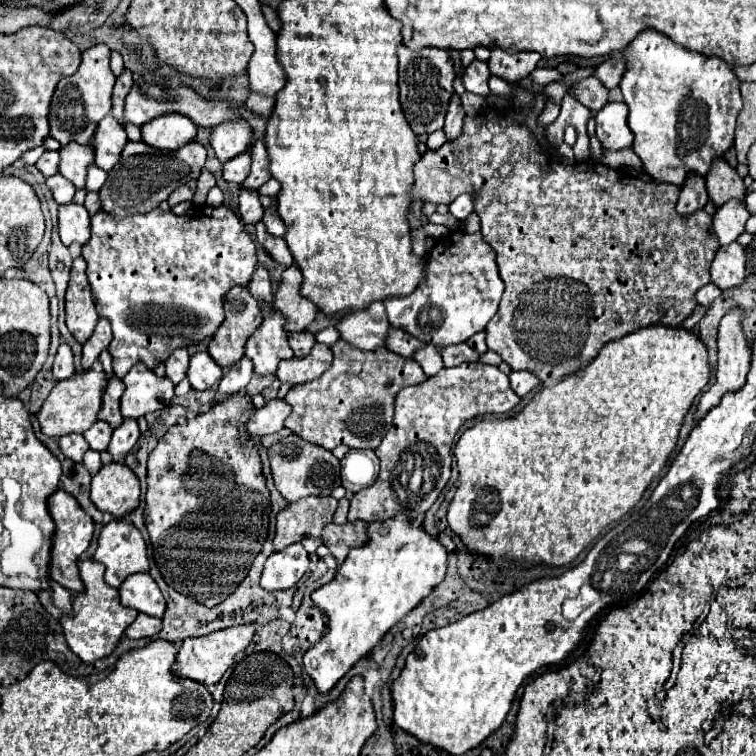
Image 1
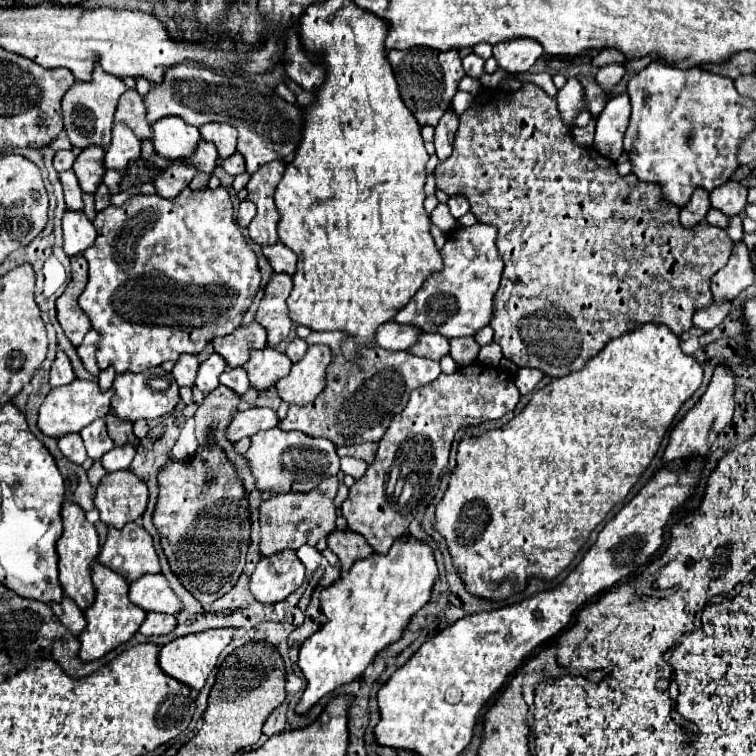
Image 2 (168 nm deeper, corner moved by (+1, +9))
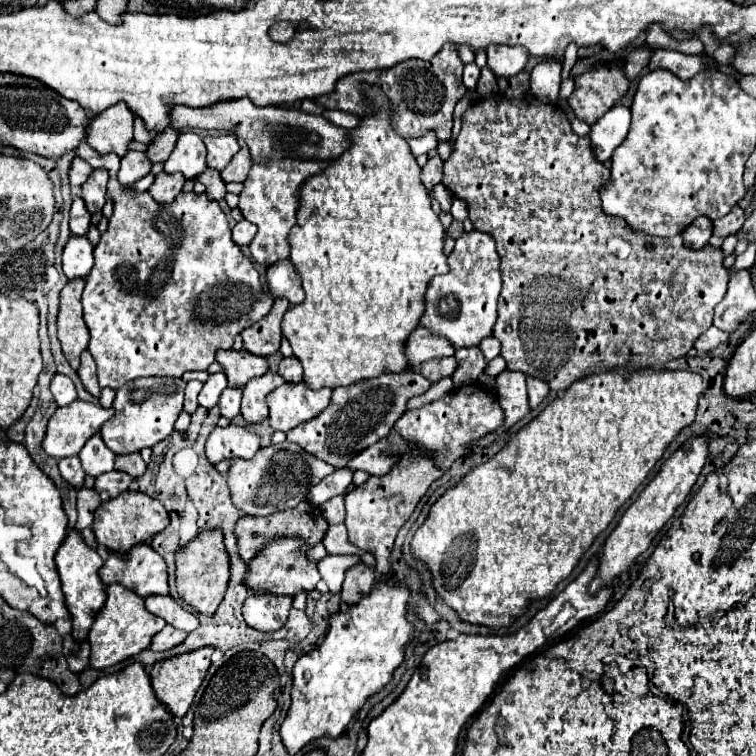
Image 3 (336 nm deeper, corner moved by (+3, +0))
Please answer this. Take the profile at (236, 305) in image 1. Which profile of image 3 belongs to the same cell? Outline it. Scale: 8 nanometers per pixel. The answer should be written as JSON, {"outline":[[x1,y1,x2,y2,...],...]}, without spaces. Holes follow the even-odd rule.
{"outline":[[218,351,216,361,222,365,230,387,244,387,250,379,260,377,268,371,268,361,258,355,250,355,248,351]]}

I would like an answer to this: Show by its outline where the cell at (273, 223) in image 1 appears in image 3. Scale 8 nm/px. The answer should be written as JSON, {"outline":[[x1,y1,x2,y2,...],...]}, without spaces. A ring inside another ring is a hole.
{"outline":[[284,157,284,159,268,159,264,163,252,161,250,175,244,181,244,189,240,193,240,211,244,219,254,223,258,227,258,233,254,241,250,243,250,253,252,257,264,265,270,267,278,261,290,259,290,243,288,243,288,233,296,225,296,213,300,207,300,187,302,183,312,177,322,173,330,161,318,161,318,159,294,159,294,157]]}

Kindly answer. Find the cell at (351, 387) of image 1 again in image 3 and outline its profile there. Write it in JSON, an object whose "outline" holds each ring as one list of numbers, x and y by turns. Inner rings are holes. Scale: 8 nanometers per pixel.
{"outline":[[410,369,406,375,380,375,366,383,354,383,354,387,336,387,332,403,324,415,288,431,288,441,300,445,306,453,330,463,332,467,346,467,354,455,384,439,392,425,402,417,408,399,422,395,430,389,430,385,432,383,426,377]]}

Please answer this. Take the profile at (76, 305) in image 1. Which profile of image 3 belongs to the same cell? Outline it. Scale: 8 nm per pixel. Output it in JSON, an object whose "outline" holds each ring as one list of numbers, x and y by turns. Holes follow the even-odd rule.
{"outline":[[74,279,74,281,68,281,60,293,58,339,62,345,62,353,74,371,78,371,80,355,90,341,86,323,82,319,82,303,80,303,82,291,84,291,84,281]]}

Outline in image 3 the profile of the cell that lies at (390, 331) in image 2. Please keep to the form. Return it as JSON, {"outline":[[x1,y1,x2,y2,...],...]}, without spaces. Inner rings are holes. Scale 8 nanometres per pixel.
{"outline":[[418,327,418,331,414,331,414,335,410,335,410,343,406,345,406,355,410,355,410,363,416,371,424,359,452,357,454,351,456,349,452,347,452,343,446,337,434,335,426,327]]}

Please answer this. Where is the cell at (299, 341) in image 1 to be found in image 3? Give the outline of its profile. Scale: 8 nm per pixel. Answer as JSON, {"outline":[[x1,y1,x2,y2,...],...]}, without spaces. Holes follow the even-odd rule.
{"outline":[[286,357,278,367,278,375,282,375,286,383,298,383,302,379,302,365,294,357]]}

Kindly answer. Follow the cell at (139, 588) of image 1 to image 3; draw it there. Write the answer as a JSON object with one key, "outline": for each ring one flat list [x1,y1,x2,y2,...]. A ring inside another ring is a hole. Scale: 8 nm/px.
{"outline":[[154,595,150,599,144,601,146,609,158,617,162,617,168,625,172,625,174,629,182,629,186,633,194,631,200,621,196,617,196,613,192,613,190,609,178,605,172,597,162,597,162,595]]}

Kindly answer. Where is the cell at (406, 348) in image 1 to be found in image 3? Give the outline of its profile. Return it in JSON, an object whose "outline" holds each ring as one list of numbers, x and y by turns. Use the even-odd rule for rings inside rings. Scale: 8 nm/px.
{"outline":[[454,357,428,359,428,361,422,363,420,373,422,373,428,381,436,383,436,381,440,381,440,379,444,379,444,377,452,377,452,373,456,371,456,365,458,365,458,363,456,363]]}

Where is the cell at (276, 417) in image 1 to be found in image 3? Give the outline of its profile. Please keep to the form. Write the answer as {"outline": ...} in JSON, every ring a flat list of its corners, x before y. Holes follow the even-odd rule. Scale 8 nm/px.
{"outline":[[228,425,226,429,214,427,206,439,206,459,208,463,220,463,224,459,250,459,260,449,260,437,246,427]]}

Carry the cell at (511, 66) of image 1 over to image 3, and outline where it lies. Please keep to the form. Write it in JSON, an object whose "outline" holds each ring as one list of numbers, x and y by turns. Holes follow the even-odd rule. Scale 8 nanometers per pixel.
{"outline":[[490,45,486,49,488,55,488,67,502,75,502,77,512,77,518,75,526,63,528,63,528,55,526,49,522,47,498,47,498,45]]}

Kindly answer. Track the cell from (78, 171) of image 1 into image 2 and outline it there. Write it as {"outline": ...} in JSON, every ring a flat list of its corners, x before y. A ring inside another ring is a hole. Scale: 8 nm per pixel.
{"outline":[[100,146,84,148,76,156,72,170,80,182,80,188,88,194,94,194,98,184,104,178,104,170,106,170,104,168,104,148,100,148]]}

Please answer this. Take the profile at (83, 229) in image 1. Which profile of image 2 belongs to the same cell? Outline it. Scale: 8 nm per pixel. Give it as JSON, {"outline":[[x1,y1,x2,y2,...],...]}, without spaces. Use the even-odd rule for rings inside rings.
{"outline":[[66,210,62,216,64,228,64,252,68,256,82,254,88,246,92,246,96,238,96,228,80,210]]}

